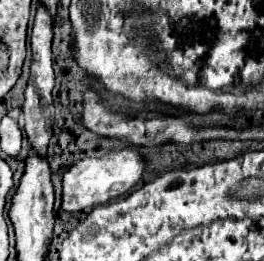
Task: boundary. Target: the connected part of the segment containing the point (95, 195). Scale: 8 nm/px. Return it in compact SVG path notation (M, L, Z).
M130 147L122 151L110 151L102 157L86 157L76 161L62 177L62 205L60 209L66 213L76 213L86 207L98 207L104 205L132 189L134 183L140 181L144 171L142 157Z

